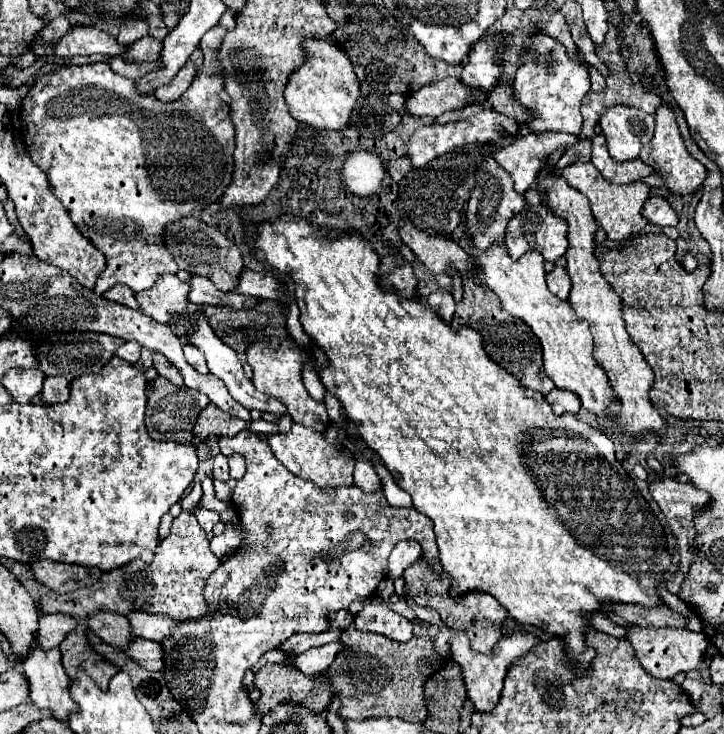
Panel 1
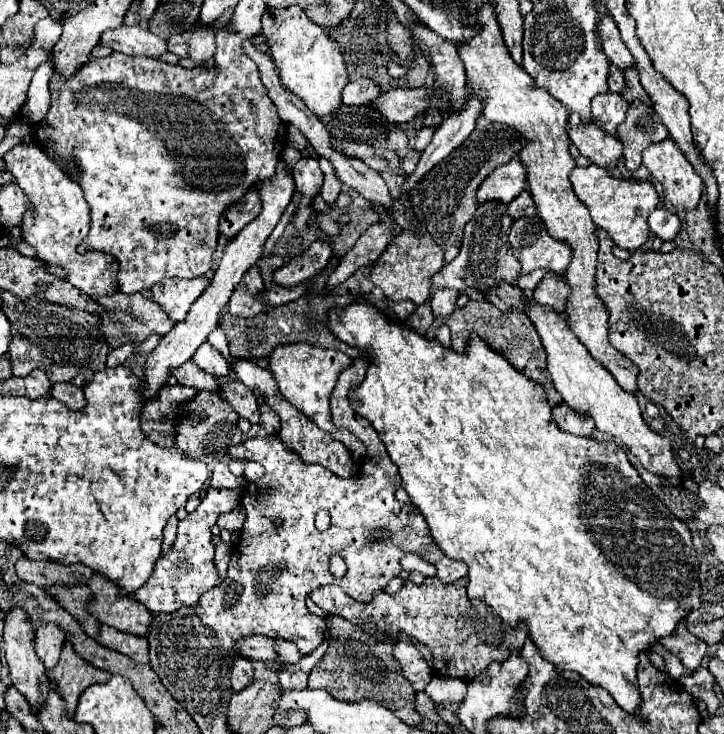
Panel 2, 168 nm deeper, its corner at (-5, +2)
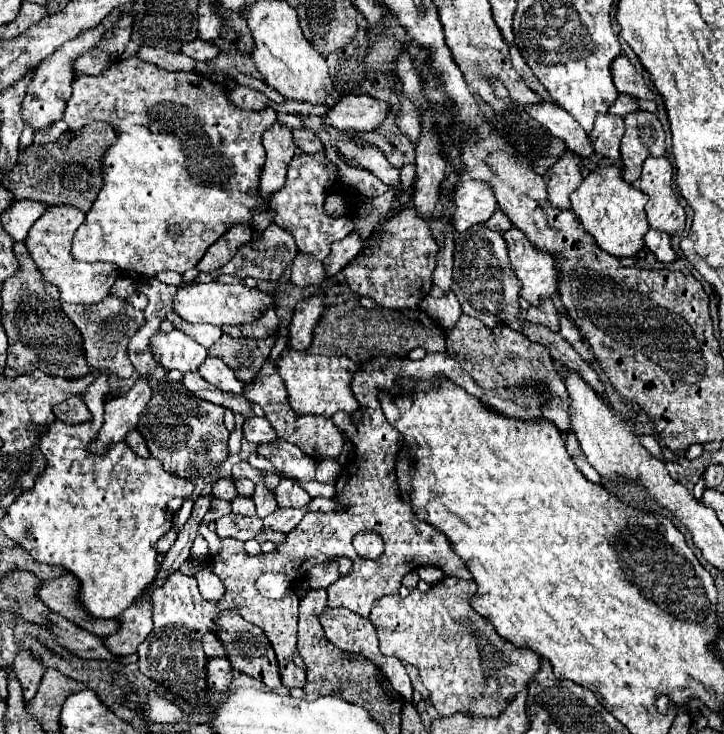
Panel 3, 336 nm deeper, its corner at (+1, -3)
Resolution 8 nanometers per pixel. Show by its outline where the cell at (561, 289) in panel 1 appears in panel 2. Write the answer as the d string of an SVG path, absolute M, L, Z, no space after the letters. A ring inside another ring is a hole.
M546 274L536 290L534 290L534 298L544 304L544 306L552 306L556 312L564 312L566 310L566 296L568 296L570 288L568 284L564 284L564 278L554 276L554 274Z

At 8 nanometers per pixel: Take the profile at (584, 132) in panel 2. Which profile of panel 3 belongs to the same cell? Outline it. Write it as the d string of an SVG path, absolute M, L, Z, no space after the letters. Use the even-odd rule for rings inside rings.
M542 103L542 105L530 105L530 109L526 111L532 119L542 123L554 137L562 139L568 145L568 149L574 149L574 153L578 153L580 157L590 157L594 153L588 133L562 107L554 103Z

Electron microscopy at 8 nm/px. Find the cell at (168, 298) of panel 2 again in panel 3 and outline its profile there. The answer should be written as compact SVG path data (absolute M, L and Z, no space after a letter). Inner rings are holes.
M178 283L178 293L174 295L174 313L178 313L188 323L212 323L212 325L238 325L238 323L250 323L258 319L264 309L274 303L270 295L266 295L260 289L248 289L242 283L224 285L224 283L192 283L182 289Z

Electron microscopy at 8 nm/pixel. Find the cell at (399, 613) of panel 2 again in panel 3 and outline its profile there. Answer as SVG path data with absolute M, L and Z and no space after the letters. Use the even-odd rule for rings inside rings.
M444 577L442 581L434 583L430 591L422 593L412 589L408 597L400 595L384 595L380 597L370 613L370 621L374 623L380 635L380 653L394 655L400 661L408 661L418 667L422 683L430 691L432 703L436 711L444 717L450 717L458 711L470 715L498 715L504 709L504 703L510 701L528 681L534 677L540 665L540 657L530 651L528 647L510 645L504 637L496 633L492 623L480 617L468 603L468 593L474 593L474 581Z

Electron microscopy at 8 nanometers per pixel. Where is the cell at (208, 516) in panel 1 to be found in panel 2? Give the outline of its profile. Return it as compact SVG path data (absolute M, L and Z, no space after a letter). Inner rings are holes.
M240 506L240 508L236 508L236 510L228 512L228 514L222 514L216 524L220 528L226 528L228 532L238 532L242 528L242 524L244 524L244 508Z

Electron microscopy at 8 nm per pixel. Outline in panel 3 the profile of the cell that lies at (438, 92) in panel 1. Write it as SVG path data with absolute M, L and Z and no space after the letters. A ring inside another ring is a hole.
M348 95L332 105L326 113L324 123L344 131L374 131L390 113L386 101L368 95Z

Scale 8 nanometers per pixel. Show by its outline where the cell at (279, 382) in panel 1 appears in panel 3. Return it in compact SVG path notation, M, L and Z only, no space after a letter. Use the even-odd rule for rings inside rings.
M284 351L276 359L276 367L280 377L284 379L288 391L288 403L298 415L320 415L330 419L336 411L354 413L358 409L358 401L350 389L350 377L358 363L346 357L322 357L308 355L302 351Z

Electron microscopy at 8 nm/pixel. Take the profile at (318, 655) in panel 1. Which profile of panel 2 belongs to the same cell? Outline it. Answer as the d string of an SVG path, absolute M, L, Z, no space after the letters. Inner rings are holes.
M276 638L276 658L274 660L268 660L266 666L274 672L278 672L282 666L288 666L288 664L294 664L300 660L300 654L298 654L298 648L288 642L288 640L282 640L282 638Z

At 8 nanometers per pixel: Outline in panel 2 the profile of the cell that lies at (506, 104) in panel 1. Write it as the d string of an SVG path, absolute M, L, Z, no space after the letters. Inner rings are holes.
M484 6L480 12L476 12L476 24L480 26L478 34L468 40L468 44L460 44L458 54L464 62L472 90L482 100L482 116L490 122L500 122L516 128L528 140L520 152L520 160L526 164L524 168L528 172L528 188L532 200L536 202L538 216L554 240L566 242L572 248L572 260L564 272L564 282L572 290L566 300L568 324L576 338L592 354L592 358L608 368L614 380L618 380L620 388L636 394L638 370L630 360L626 360L608 344L608 312L594 292L598 238L588 208L572 192L572 184L568 180L568 174L576 166L574 158L570 156L568 110L554 96L548 96L548 92L542 88L532 86L532 78L512 60L504 38L500 36L500 26L496 24L496 12L492 6Z

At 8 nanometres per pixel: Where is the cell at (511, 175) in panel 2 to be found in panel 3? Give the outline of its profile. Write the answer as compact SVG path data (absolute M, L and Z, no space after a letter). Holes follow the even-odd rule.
M468 175L462 177L462 185L454 191L454 227L462 233L476 223L486 223L498 209L496 195L486 181L474 181Z

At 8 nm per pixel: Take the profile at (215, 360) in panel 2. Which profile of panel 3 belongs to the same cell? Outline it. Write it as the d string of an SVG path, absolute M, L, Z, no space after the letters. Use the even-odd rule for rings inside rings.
M206 357L204 363L198 367L198 373L212 385L216 385L218 389L224 389L224 391L232 391L232 393L242 393L244 389L244 383L240 383L236 377L234 377L234 371L228 369L224 365L222 359L218 357Z

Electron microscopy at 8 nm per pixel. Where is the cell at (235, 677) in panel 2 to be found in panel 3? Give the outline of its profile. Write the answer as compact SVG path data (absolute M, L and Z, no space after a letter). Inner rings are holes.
M216 657L208 661L208 685L218 693L226 693L232 685L234 669L226 657Z

